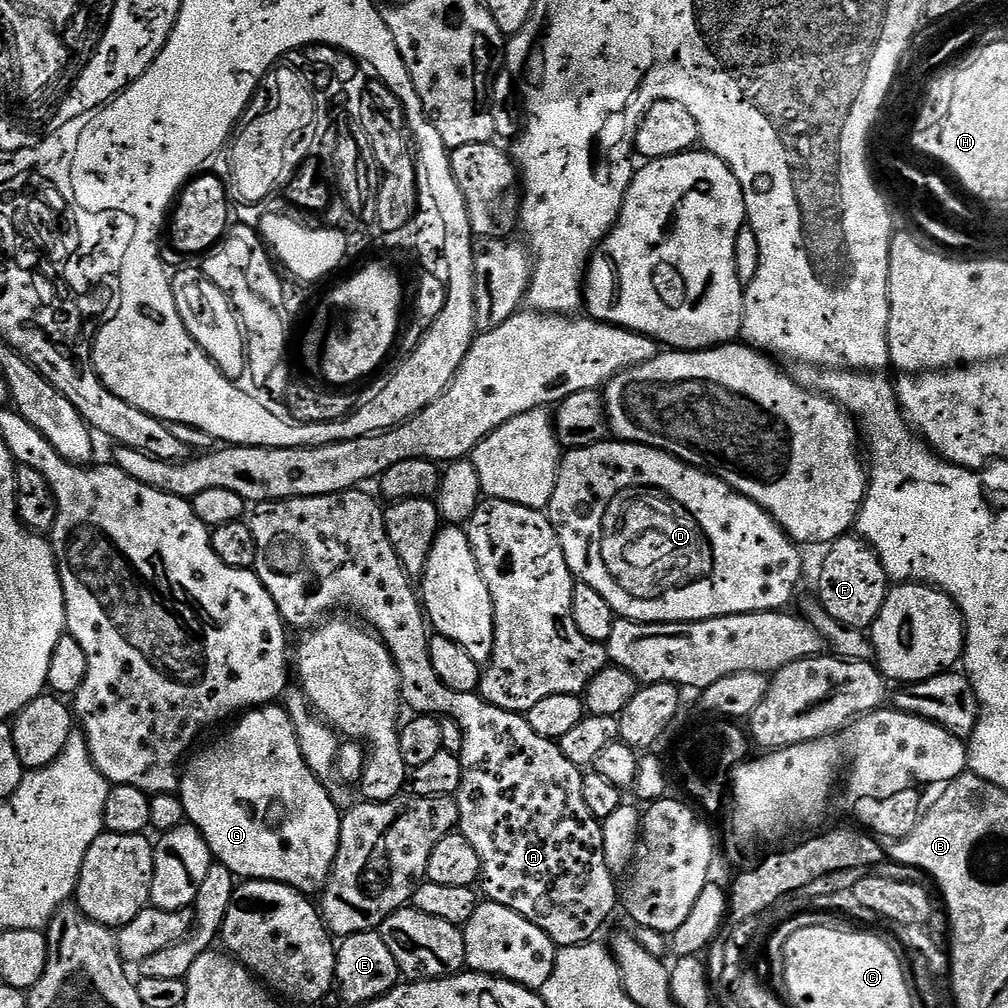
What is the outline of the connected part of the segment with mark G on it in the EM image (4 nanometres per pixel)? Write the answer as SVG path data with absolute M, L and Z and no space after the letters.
M280 707L251 709L231 725L233 728L221 740L200 753L197 751L179 777L178 795L187 823L204 835L213 857L226 865L233 877L245 881L273 880L275 884L288 884L298 892L312 894L315 888L323 889L333 875L340 849L342 812L324 789L325 781L304 761L293 713Z

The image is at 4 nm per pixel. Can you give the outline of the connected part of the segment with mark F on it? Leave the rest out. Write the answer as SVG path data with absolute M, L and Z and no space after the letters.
M845 534L832 542L818 582L818 602L839 624L857 630L869 629L888 597L890 581L885 568L868 542L856 534Z

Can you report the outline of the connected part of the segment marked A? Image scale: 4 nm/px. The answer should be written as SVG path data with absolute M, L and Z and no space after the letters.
M353 490L351 492L335 492L329 496L299 496L289 500L270 500L259 505L256 517L250 520L253 536L257 542L257 562L254 571L260 577L260 581L266 586L270 598L278 606L280 615L284 617L285 625L293 629L304 628L311 629L319 625L329 614L336 614L339 608L353 608L356 612L364 612L363 619L379 634L380 638L392 652L396 659L396 668L400 672L400 683L402 685L402 700L405 705L408 704L416 714L431 714L437 718L445 718L455 721L461 729L461 745L458 753L460 763L464 768L463 780L460 788L456 793L456 801L459 806L460 823L458 825L460 834L467 838L468 841L478 851L481 867L480 886L485 896L491 903L506 906L516 913L522 914L528 921L532 922L539 929L542 929L547 936L551 938L557 947L568 947L570 945L587 944L593 941L595 936L613 914L615 908L618 908L619 891L614 879L615 873L606 864L603 823L590 814L590 808L585 800L585 786L583 771L576 764L570 762L561 752L560 745L557 741L547 739L536 734L530 726L527 717L521 713L504 711L501 707L486 703L479 693L476 692L455 692L450 690L442 682L435 670L434 662L428 649L430 639L430 625L426 619L426 613L422 607L421 597L412 589L413 577L410 575L403 562L398 558L396 548L392 545L390 534L384 521L385 509L376 505L377 497L375 495L367 496L364 490Z

